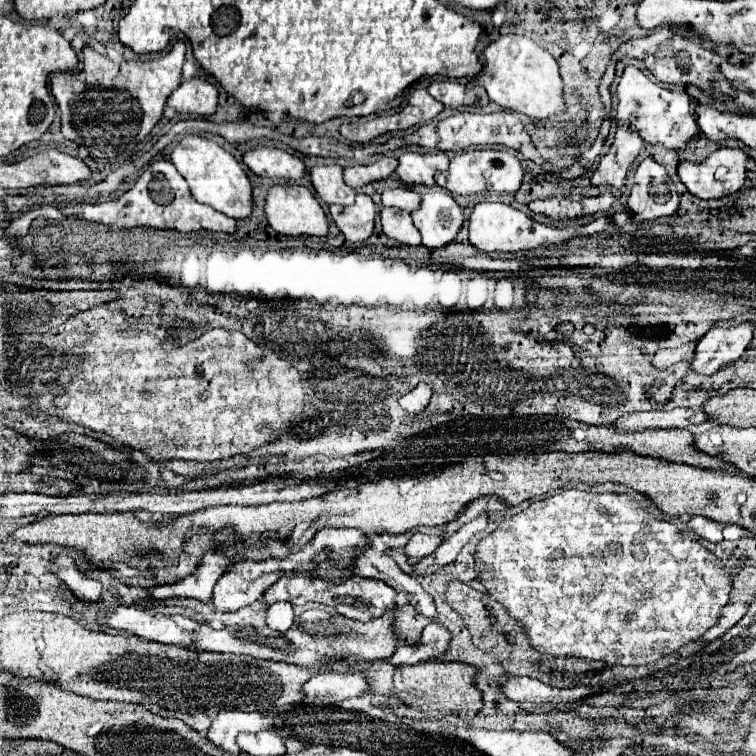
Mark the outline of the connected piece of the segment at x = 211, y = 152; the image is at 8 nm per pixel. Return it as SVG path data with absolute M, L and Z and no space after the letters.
M187 134L173 148L171 162L175 164L177 172L187 180L197 202L209 204L235 220L247 218L251 214L251 182L239 162L217 142L199 134Z

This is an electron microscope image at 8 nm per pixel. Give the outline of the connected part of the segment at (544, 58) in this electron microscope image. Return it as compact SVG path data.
M505 34L491 42L483 54L483 70L471 80L471 84L483 86L491 102L531 118L553 118L563 110L563 84L557 62L551 52L541 48L533 38L521 34Z

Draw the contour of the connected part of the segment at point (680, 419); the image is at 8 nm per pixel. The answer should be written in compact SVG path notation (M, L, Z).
M673 408L635 412L615 422L617 430L643 430L643 428L689 428L711 420L703 408Z

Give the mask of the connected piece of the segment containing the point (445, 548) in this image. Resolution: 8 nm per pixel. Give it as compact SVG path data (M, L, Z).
M481 512L477 518L473 518L471 522L463 524L455 534L451 534L447 540L443 540L443 544L427 558L423 558L415 568L413 568L413 574L425 574L427 572L427 566L429 564L439 564L439 566L445 566L445 564L451 564L455 562L457 554L461 552L461 548L481 530L487 528L487 512Z

